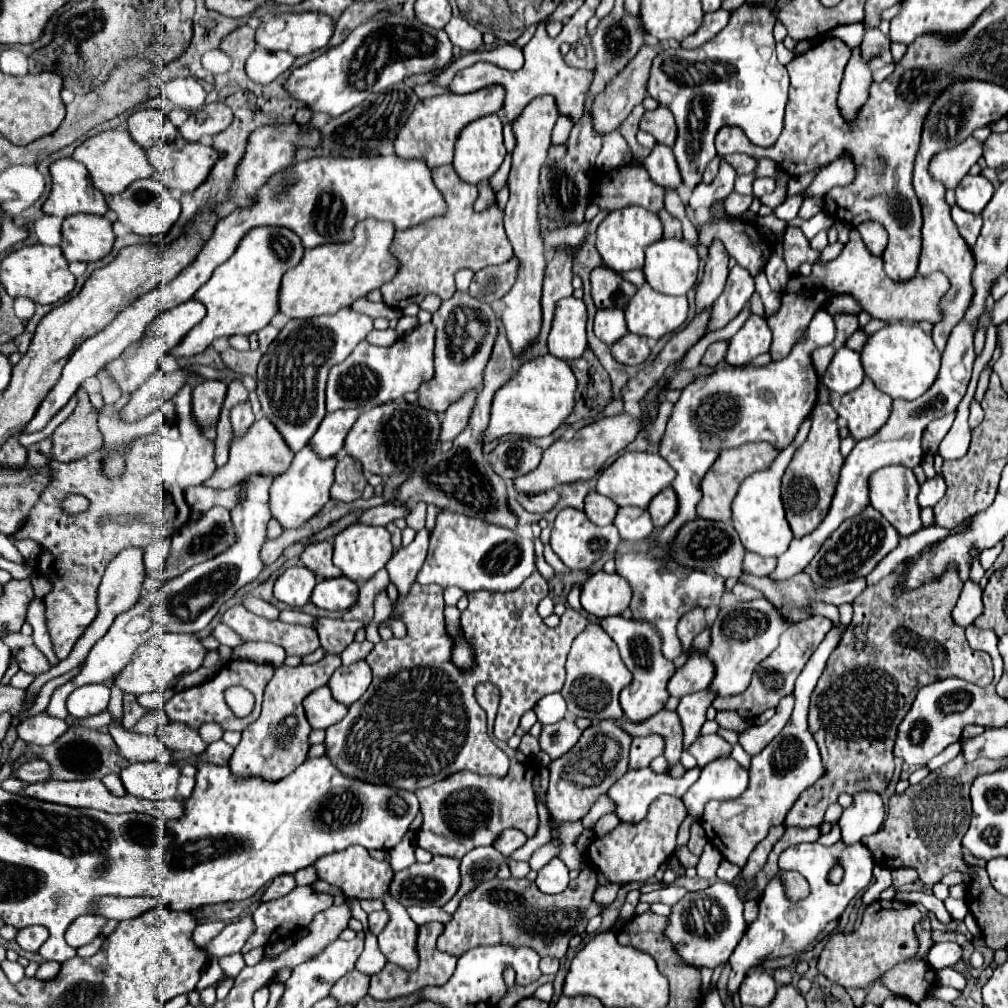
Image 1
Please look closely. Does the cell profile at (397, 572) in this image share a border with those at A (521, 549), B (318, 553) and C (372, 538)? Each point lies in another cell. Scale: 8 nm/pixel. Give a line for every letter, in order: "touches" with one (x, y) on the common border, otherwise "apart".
A: touches (425, 557)
B: apart
C: touches (390, 558)

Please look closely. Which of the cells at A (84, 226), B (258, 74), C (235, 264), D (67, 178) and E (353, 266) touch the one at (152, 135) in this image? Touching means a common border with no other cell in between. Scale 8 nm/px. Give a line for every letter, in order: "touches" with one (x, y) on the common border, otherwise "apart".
A: apart
B: apart
C: apart
D: apart
E: apart

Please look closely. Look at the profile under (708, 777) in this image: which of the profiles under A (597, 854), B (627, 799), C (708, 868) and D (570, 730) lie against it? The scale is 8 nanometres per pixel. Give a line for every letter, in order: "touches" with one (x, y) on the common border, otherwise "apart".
A: touches (684, 805)
B: touches (693, 783)
C: apart
D: apart

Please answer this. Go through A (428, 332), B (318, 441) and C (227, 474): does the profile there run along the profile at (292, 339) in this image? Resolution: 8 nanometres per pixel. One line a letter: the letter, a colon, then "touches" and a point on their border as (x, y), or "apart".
A: touches (329, 371)
B: touches (317, 429)
C: touches (279, 432)

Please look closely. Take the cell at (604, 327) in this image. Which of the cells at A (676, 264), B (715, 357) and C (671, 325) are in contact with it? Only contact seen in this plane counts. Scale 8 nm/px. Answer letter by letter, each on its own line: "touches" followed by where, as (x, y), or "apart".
A: apart
B: apart
C: touches (625, 321)

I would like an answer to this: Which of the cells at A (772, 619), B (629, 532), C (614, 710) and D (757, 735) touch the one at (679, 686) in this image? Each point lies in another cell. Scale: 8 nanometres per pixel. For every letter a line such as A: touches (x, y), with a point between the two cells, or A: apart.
A: touches (714, 668)
B: apart
C: apart
D: apart

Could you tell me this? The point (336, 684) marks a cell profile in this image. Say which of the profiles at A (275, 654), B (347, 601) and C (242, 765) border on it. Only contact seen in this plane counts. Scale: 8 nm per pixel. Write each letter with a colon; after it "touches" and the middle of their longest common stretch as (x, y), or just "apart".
A: apart
B: apart
C: touches (332, 674)

